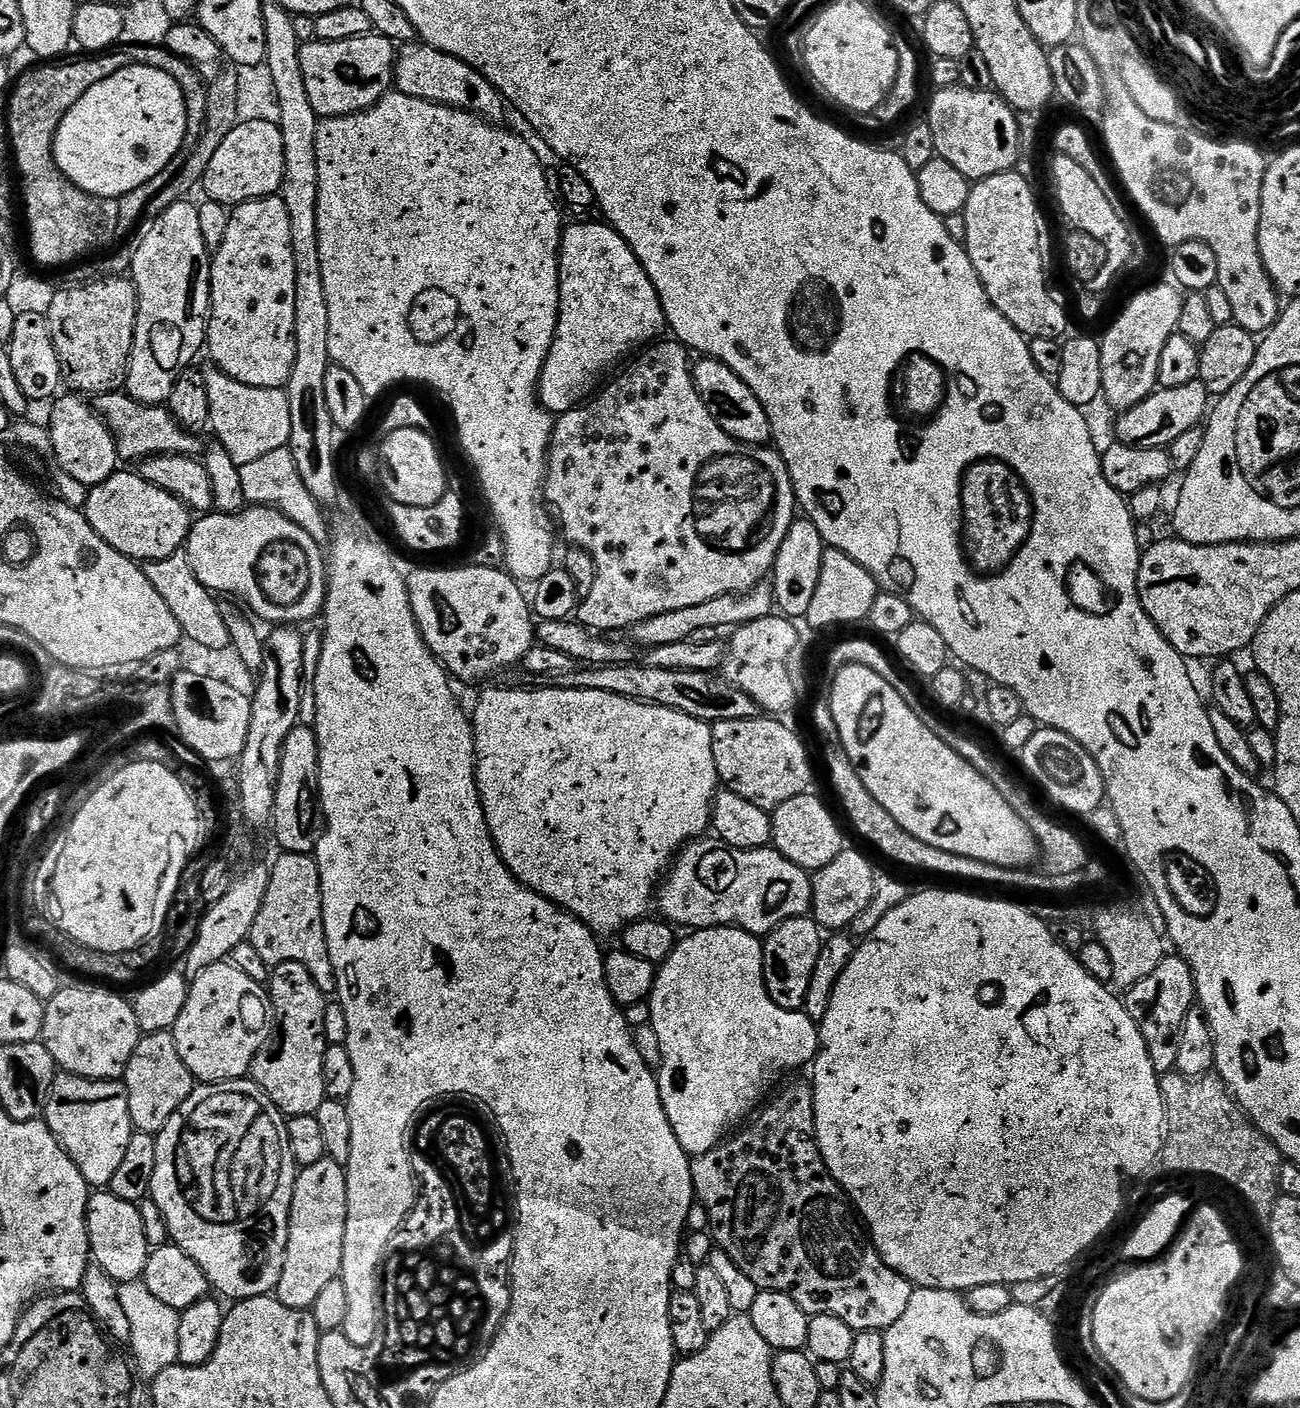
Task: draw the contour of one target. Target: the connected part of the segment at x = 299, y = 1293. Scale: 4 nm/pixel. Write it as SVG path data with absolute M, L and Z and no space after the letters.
M326 1158L322 1162L314 1162L314 1166L306 1166L297 1171L288 1219L288 1245L282 1262L282 1278L278 1278L274 1293L276 1299L282 1302L282 1306L310 1310L320 1291L338 1279L342 1266L342 1246L346 1238L347 1209L348 1174L345 1165Z

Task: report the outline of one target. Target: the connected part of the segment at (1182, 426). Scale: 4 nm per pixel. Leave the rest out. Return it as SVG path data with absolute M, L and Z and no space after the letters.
M1199 378L1194 382L1186 382L1186 386L1160 388L1151 392L1142 402L1132 408L1123 409L1117 415L1120 417L1116 420L1115 439L1135 448L1167 449L1174 442L1174 438L1178 438L1178 434L1186 434L1186 430L1197 427L1205 419L1209 408L1210 394Z

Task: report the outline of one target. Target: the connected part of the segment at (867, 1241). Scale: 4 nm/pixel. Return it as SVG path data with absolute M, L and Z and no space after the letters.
M811 1083L792 1084L777 1100L771 1100L769 1099L759 1109L760 1117L745 1132L737 1131L731 1138L725 1139L706 1154L692 1160L692 1190L695 1199L703 1204L708 1212L708 1226L715 1247L730 1254L732 1261L742 1269L746 1278L750 1278L750 1282L756 1284L757 1289L778 1294L790 1294L790 1298L794 1298L794 1302L798 1302L798 1306L802 1306L802 1310L809 1318L818 1314L830 1314L834 1318L842 1318L842 1322L846 1322L846 1326L850 1326L857 1333L866 1330L885 1333L890 1326L894 1326L894 1322L898 1322L898 1318L902 1318L902 1313L906 1311L906 1305L910 1302L910 1294L914 1291L914 1286L909 1280L902 1278L902 1274L890 1270L890 1266L886 1266L886 1262L882 1262L863 1223L858 1219L851 1200L838 1186L838 1182L833 1180L831 1174L828 1173L828 1167L818 1150L816 1141L814 1094Z

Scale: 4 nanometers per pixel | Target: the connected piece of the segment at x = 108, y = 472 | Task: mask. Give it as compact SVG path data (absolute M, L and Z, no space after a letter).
M61 395L51 405L52 413L46 420L46 427L53 444L51 455L56 458L60 470L70 474L75 481L84 483L90 489L96 484L106 482L106 478L110 478L113 472L117 471L116 443L107 424L100 419L95 407L89 401L88 404L84 401L87 399L83 395L67 395Z

